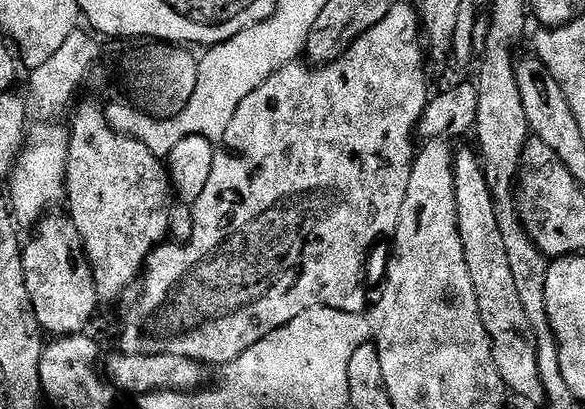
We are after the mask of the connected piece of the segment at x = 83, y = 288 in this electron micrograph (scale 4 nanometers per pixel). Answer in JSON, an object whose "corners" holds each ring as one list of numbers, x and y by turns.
{"corners":[[50,212,37,223,38,235,25,243,22,263,28,284,28,296,36,312,36,320,50,336,86,334,98,310,100,299,94,284,92,268,82,247,80,232,65,213]]}

